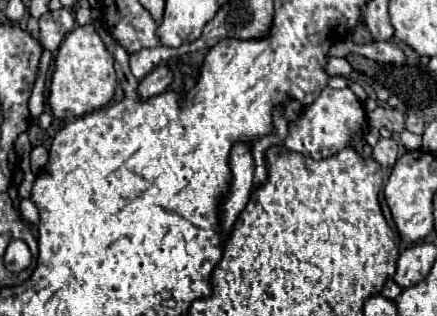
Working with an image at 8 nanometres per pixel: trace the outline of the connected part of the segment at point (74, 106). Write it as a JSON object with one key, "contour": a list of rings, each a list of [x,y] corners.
{"contour":[[[91,22],[87,26],[73,28],[57,50],[51,86],[49,86],[49,98],[47,98],[55,118],[75,120],[83,114],[103,108],[115,94],[117,76],[113,68],[113,58],[107,52],[105,42],[97,32],[97,24],[99,22]]]}

